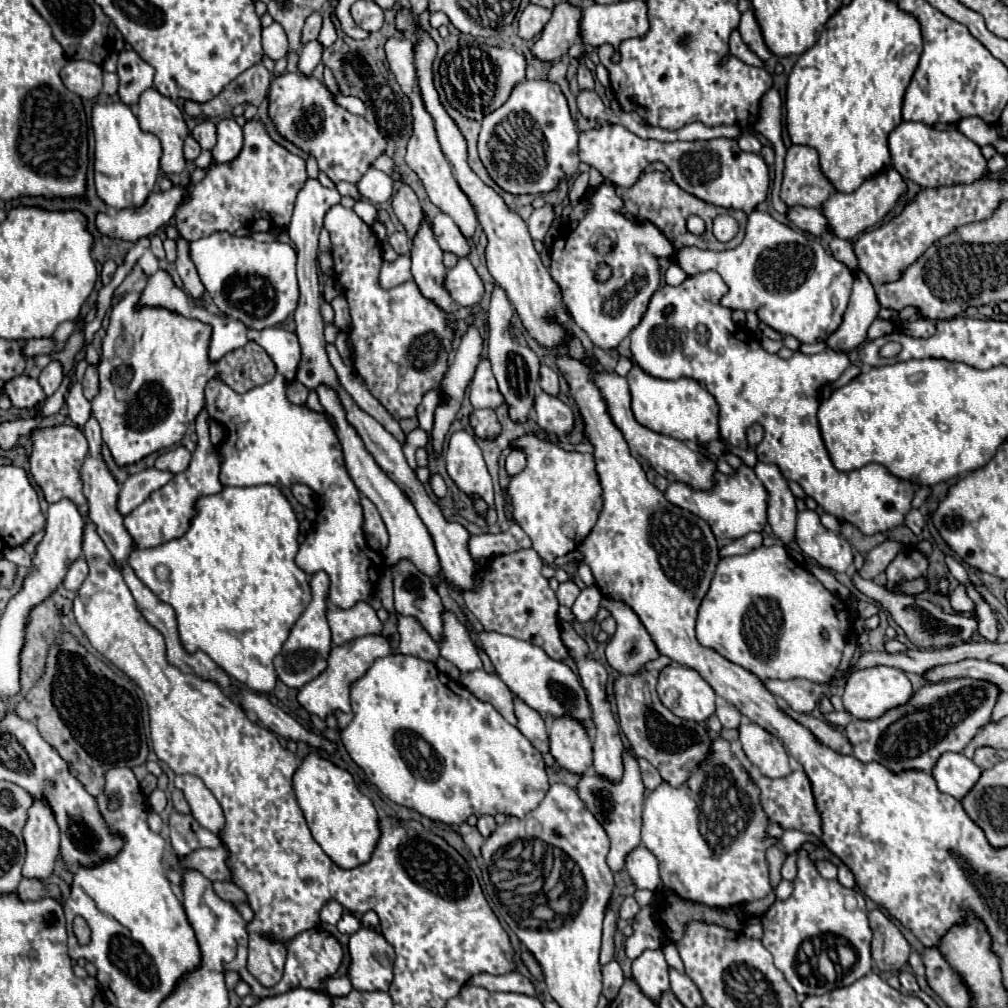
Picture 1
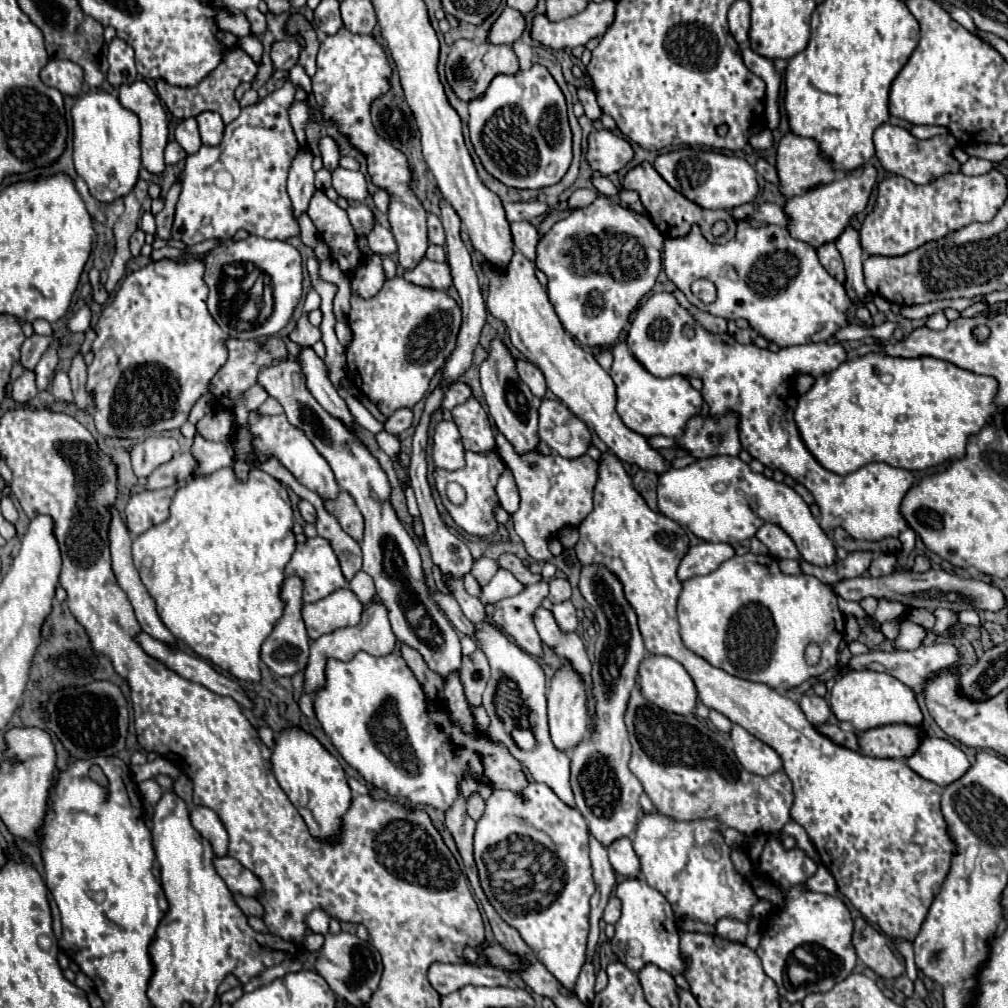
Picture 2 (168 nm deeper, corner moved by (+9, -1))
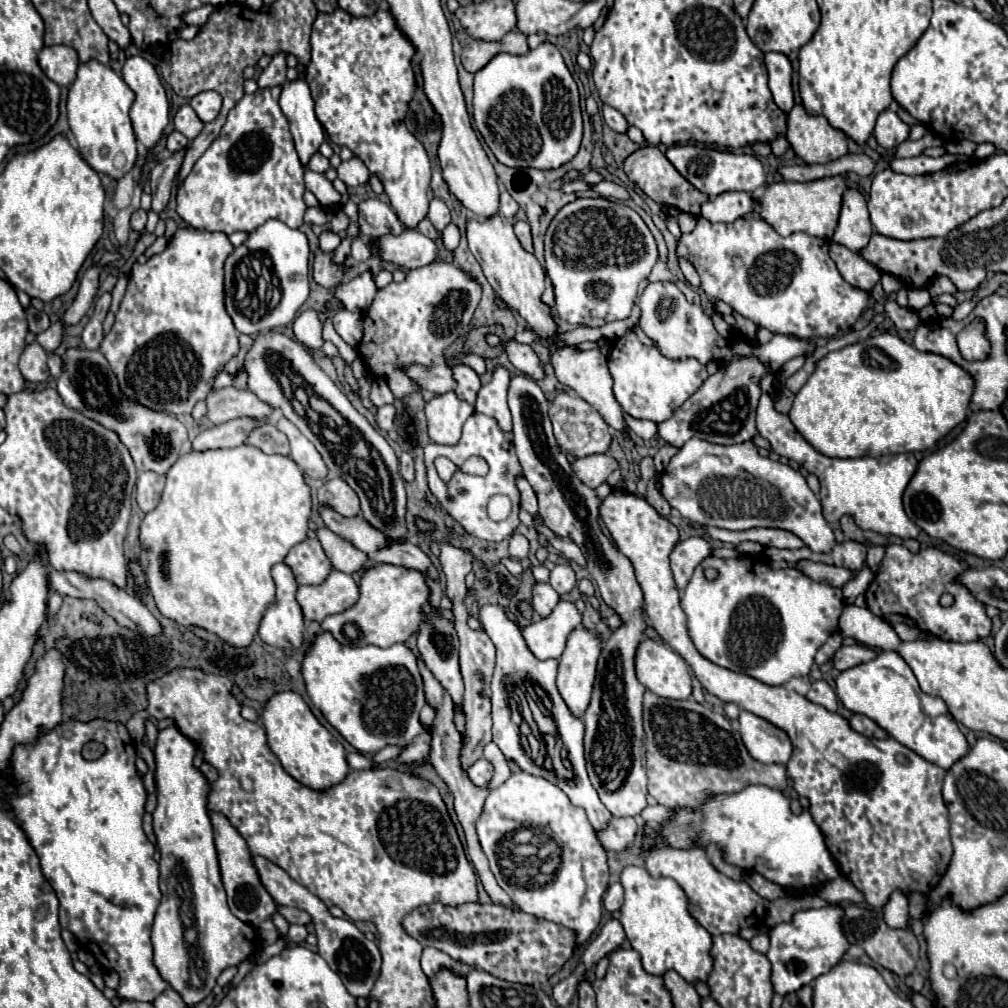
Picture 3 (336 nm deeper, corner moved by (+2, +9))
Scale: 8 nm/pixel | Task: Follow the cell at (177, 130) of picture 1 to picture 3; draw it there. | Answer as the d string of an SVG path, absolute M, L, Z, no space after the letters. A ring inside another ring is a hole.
M128 56L126 58L126 64L122 68L122 78L124 82L134 90L136 94L136 100L134 104L130 106L130 120L132 120L132 128L134 128L134 134L136 138L146 146L146 148L154 148L156 142L160 140L164 128L168 126L170 122L170 106L168 106L168 98L166 98L166 92L164 92L164 86L154 70L154 66L144 58L144 56Z

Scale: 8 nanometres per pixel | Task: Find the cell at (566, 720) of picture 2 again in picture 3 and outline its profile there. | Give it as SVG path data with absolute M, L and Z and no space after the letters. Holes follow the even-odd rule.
M578 626L570 632L568 642L566 642L566 650L560 656L558 690L560 690L562 698L568 702L568 708L572 710L572 714L576 714L576 716L580 716L588 708L592 684L594 684L594 676L596 676L596 662L600 656L600 644L602 644L600 634L584 628L584 626Z

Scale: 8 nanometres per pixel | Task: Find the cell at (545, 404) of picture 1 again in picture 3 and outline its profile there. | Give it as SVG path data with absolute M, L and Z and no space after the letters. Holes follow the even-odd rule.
M562 392L556 396L548 414L550 414L550 422L554 426L556 442L566 454L572 454L576 458L584 458L584 456L608 452L610 442L612 442L610 426L604 422L600 412L594 406L590 406L586 400L574 396L570 392Z

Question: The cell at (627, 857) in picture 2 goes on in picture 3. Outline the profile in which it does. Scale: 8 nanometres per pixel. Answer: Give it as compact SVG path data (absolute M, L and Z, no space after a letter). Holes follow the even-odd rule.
M612 816L608 820L608 826L604 830L598 830L596 836L598 836L600 844L606 850L622 852L622 850L626 850L634 842L636 832L638 832L638 826L636 826L634 818L630 818L630 816L626 816L626 818Z

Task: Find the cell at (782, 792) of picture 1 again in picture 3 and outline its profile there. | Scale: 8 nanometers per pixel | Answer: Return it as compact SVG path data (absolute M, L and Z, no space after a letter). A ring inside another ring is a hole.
M646 690L644 730L648 736L648 794L666 808L688 806L688 802L696 802L704 790L740 790L740 786L748 784L764 784L778 790L786 788L786 768L782 764L756 762L732 722L698 704L694 698L668 700Z

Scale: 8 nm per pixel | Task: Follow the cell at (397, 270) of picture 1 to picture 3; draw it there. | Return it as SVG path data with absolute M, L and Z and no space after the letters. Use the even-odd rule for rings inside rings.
M370 272L354 278L348 284L338 284L336 288L330 290L330 294L342 302L342 306L350 312L356 314L366 314L368 306L372 304L374 296L376 296L376 286L374 286L374 278Z

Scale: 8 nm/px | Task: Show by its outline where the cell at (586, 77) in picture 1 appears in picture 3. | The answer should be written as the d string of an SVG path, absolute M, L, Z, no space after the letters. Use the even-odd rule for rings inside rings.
M604 106L602 108L602 116L604 116L604 120L606 120L606 124L614 130L614 132L620 132L620 134L624 134L624 132L628 132L628 120L618 112L618 110L614 110L614 108L610 108L610 106Z

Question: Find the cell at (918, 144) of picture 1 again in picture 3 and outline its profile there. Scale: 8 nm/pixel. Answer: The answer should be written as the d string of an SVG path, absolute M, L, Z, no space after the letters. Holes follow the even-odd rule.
M884 110L874 126L874 138L882 148L894 150L898 144L902 144L908 138L910 128L898 118L898 114Z

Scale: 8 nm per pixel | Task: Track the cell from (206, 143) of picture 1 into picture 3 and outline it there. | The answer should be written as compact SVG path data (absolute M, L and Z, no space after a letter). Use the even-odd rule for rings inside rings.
M184 104L184 106L178 108L178 112L176 112L176 116L174 116L174 128L176 128L178 132L182 132L188 140L194 140L194 138L202 132L204 124L202 124L200 118L196 116L196 112L194 112L188 104Z

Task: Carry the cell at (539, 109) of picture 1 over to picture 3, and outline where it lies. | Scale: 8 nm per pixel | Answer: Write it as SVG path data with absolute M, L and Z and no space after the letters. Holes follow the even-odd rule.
M542 42L528 54L496 54L484 68L480 68L474 76L474 122L480 130L482 138L498 158L498 162L522 168L560 168L568 160L572 160L582 142L582 110L578 86L564 64L562 54L552 42Z

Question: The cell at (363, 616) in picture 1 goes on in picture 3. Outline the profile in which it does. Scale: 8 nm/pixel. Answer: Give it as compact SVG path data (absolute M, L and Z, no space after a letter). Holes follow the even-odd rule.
M330 570L328 578L322 584L298 586L296 600L302 606L306 622L322 622L330 614L344 612L358 598L356 580L340 570Z

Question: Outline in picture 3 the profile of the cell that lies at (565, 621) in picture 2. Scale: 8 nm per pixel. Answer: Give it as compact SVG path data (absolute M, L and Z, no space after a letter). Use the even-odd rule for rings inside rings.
M558 602L558 606L538 622L530 622L528 626L522 626L520 632L524 636L524 642L528 650L538 660L548 658L560 658L566 646L568 634L582 622L580 612L572 602Z

